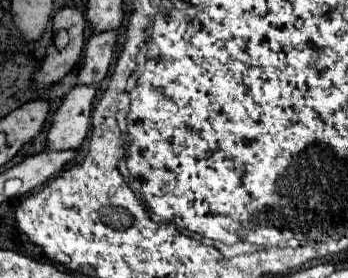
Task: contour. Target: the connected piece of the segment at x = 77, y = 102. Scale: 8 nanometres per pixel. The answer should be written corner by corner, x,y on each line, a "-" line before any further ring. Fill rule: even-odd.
77,84
65,96
63,104
53,116
51,130
47,132
49,150
69,150
69,148
79,148
83,144
91,128
89,112
93,108
95,94
97,86

